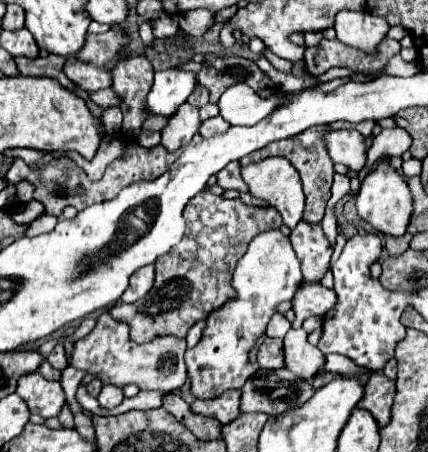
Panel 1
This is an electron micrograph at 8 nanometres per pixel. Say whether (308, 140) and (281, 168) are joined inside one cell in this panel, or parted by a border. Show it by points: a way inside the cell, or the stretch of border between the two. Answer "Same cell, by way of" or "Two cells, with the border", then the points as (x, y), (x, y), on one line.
Two cells, with the border (242, 166), (247, 166), (272, 156), (281, 156), (288, 159), (299, 172), (306, 197), (302, 220)

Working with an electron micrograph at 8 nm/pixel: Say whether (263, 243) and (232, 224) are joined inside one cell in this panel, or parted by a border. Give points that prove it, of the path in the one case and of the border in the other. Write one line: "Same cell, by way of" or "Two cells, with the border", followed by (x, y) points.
Two cells, with the border (234, 289), (231, 287), (230, 282), (232, 281), (235, 267), (242, 254), (246, 253), (253, 237), (263, 231), (279, 228)

